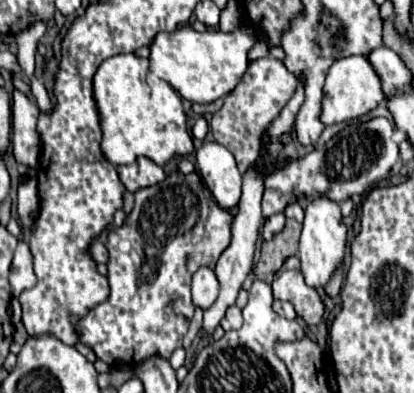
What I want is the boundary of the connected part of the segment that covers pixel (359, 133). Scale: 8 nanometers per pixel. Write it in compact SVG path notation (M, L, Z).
M374 117L368 121L350 123L340 133L336 133L322 149L314 149L306 157L292 161L288 167L268 175L266 177L266 191L264 191L264 199L262 199L264 217L270 217L274 213L284 211L284 207L288 203L294 203L298 199L314 199L316 195L328 195L328 199L332 199L336 203L342 203L344 199L350 199L352 195L364 195L368 191L368 187L374 185L376 181L384 179L398 161L398 145L394 143L392 133L394 133L394 125L386 117Z

